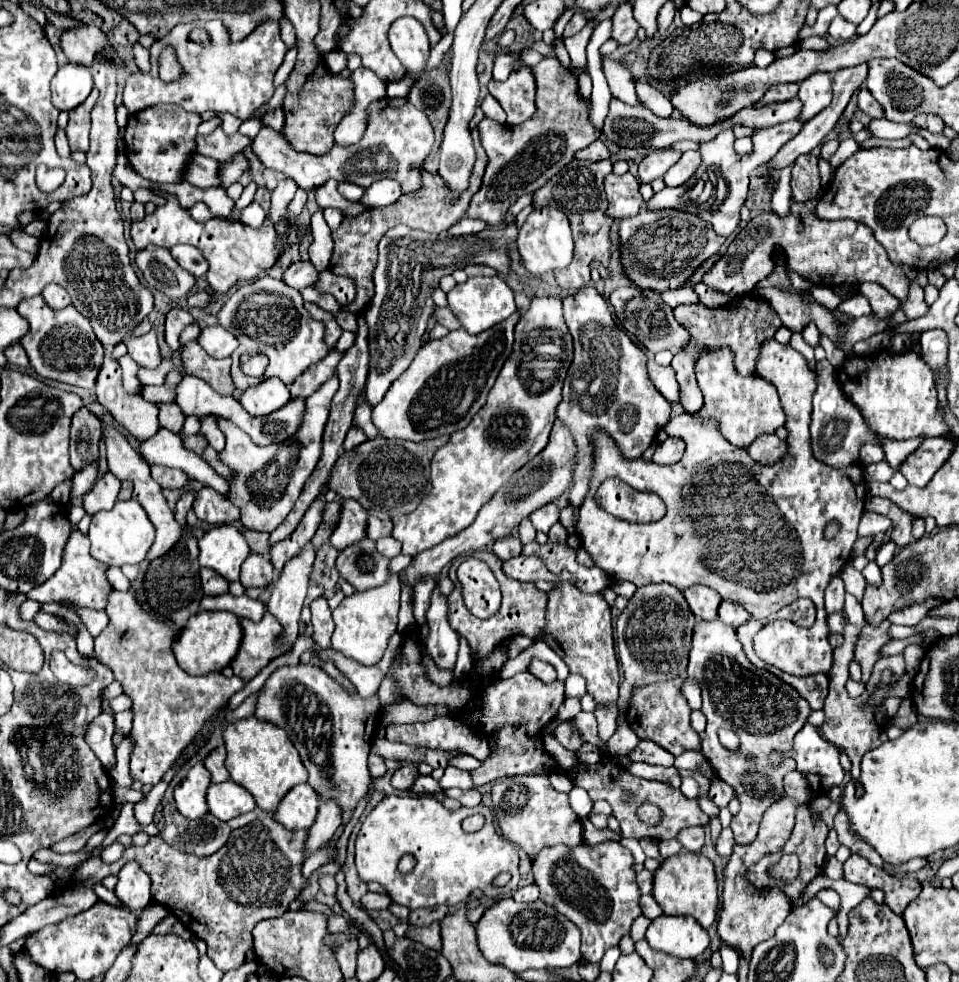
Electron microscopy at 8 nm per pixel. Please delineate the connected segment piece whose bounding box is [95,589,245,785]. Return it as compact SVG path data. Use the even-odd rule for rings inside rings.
M113 589L105 613L109 625L95 639L95 657L113 671L115 681L123 685L123 693L129 695L133 703L131 777L143 785L155 785L177 755L189 745L193 735L197 735L203 723L209 721L237 691L241 691L245 681L237 677L229 679L223 673L191 677L181 671L171 651L175 629L135 601L131 591Z

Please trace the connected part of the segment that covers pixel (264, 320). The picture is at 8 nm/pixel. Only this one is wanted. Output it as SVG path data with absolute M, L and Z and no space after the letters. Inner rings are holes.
M263 277L253 283L241 285L219 309L217 319L219 325L231 331L239 341L237 351L233 351L231 355L233 359L231 377L237 395L241 395L247 389L247 385L259 383L273 375L279 377L285 385L289 385L293 383L293 379L297 379L297 375L301 375L301 371L309 369L313 363L321 361L331 351L331 347L325 343L325 325L321 321L311 319L311 315L303 307L303 299L299 291L287 287L281 279ZM253 349L269 357L269 365L263 377L249 377L239 367L239 357Z

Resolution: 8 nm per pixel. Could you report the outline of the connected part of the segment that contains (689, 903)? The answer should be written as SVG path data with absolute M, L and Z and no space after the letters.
M681 851L681 855L663 859L653 878L653 897L665 915L691 915L703 929L715 921L717 911L717 879L713 863L701 853Z

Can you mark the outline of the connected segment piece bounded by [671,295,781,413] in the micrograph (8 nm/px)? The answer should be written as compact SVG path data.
M747 295L747 297L743 297L737 305L729 307L729 311L725 311L725 309L709 309L709 307L705 307L705 305L681 305L681 307L675 307L675 309L673 309L673 315L675 315L677 323L681 323L681 325L687 329L687 333L689 333L689 343L673 357L673 363L671 363L671 367L673 367L675 373L677 373L679 387L681 387L681 405L685 407L687 413L695 413L695 411L699 411L701 405L703 405L703 395L701 395L701 389L699 389L697 379L695 379L695 361L697 361L705 351L719 351L719 349L723 349L723 347L729 347L729 351L733 351L733 365L735 365L735 371L737 371L739 375L743 375L743 377L749 377L749 375L755 373L755 359L757 359L757 353L759 353L759 345L761 345L765 339L773 337L775 331L781 327L781 319L779 319L777 311L769 305L767 299L763 299L763 297L759 297L759 295Z

